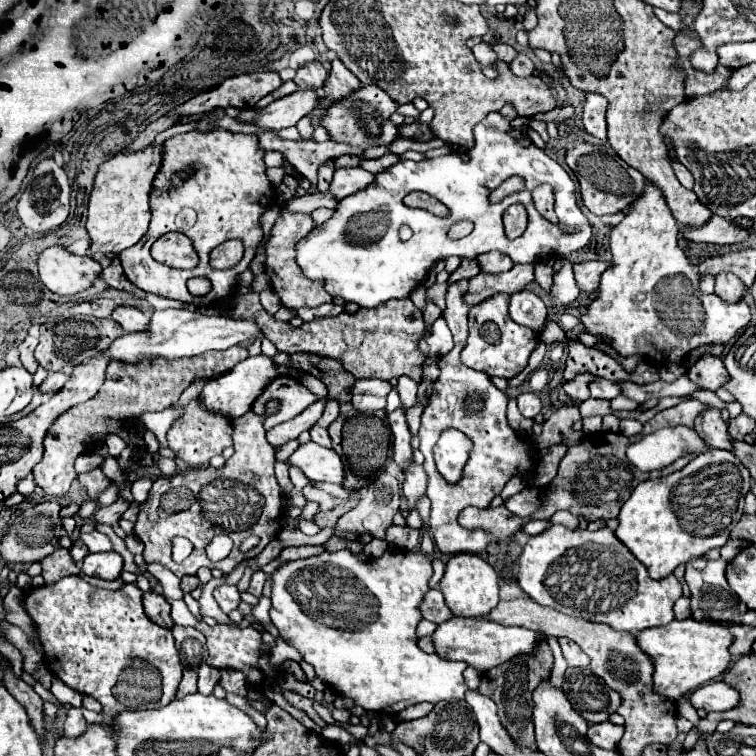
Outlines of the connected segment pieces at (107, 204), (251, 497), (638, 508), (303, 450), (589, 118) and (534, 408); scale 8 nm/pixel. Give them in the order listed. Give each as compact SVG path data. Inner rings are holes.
M161 145L147 147L137 153L117 153L99 167L89 197L89 217L87 217L91 253L119 255L127 247L135 245L147 233L151 221L149 195L159 167L161 167Z
M247 411L247 415L241 415L235 421L235 433L233 433L233 447L235 455L221 467L205 467L205 469L193 469L183 471L173 477L159 477L145 503L139 505L139 519L135 523L135 535L143 541L145 551L143 557L147 563L159 563L173 571L177 577L183 575L197 575L199 567L219 569L223 573L231 573L233 567L247 559L249 555L259 555L263 547L269 543L269 537L273 533L281 531L281 505L283 505L283 491L275 479L273 465L275 465L275 453L273 445L265 437L261 415ZM215 535L229 535L233 539L233 551L223 559L213 563L205 547L211 543ZM259 535L261 541L257 547L251 549L251 553L241 553L239 545L243 539ZM175 537L187 537L193 543L193 553L179 565L173 561L173 539Z
M711 449L667 477L639 483L619 511L615 535L647 565L653 579L663 579L677 565L703 557L709 549L727 543L727 531L745 515L745 495L749 489L751 475L747 467L731 451Z
M307 441L299 445L289 457L287 463L299 467L307 479L311 481L329 481L341 483L343 481L343 461L341 457L327 447L321 447L315 441Z
M589 93L583 107L583 127L589 135L597 137L599 141L607 139L605 111L607 111L607 99L599 97L597 93Z
M521 391L517 395L517 407L523 413L523 417L535 417L541 411L541 399L533 391Z

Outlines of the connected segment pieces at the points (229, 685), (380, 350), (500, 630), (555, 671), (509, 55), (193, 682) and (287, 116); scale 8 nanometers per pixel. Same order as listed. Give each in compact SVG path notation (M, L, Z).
M220 669L220 685L230 693L245 697L248 692L248 682L242 672L231 669Z
M258 293L239 295L233 309L227 313L233 319L255 319L265 337L269 337L279 351L285 353L317 353L333 359L341 359L343 367L353 373L355 379L397 379L409 375L421 381L423 353L417 349L417 341L425 335L423 315L410 298L387 301L375 309L359 309L357 313L341 313L337 317L315 319L293 327L291 323L281 323L273 319L261 305Z
M449 619L447 623L437 625L433 631L433 647L435 653L443 659L457 659L465 661L467 665L475 667L477 671L487 671L491 667L501 665L503 661L515 655L529 655L535 649L535 631L523 627L503 627L499 623L487 619Z
M548 636L547 642L554 657L554 665L550 677L551 685L553 685L553 687L560 688L563 681L565 680L564 676L565 676L565 671L568 668L568 665L567 662L565 661L565 658L563 657L557 638L553 636Z
M489 43L493 47L493 51L497 53L499 59L503 59L505 63L511 63L513 57L517 55L517 51L511 47L511 45L505 45L505 43Z
M185 669L177 697L183 699L183 695L191 695L191 693L197 693L197 673L193 669Z
M311 87L311 91L295 91L287 97L281 97L267 105L261 111L245 109L239 119L241 121L255 121L263 129L281 129L295 125L303 115L311 113L323 101L323 87Z

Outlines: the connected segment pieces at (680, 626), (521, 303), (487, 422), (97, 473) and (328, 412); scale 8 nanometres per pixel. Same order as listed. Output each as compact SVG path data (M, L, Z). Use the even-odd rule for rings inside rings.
M691 617L685 621L671 621L663 627L649 627L637 633L637 645L653 663L653 691L667 699L681 699L695 687L701 687L721 677L729 665L729 645L733 635L719 625L703 625Z
M523 289L523 291L517 291L517 295L511 295L509 315L515 323L541 331L547 317L547 305L537 293Z
M469 279L459 281L449 285L447 291L447 309L443 311L443 317L453 333L453 349L445 355L439 357L437 367L439 367L439 377L433 381L433 393L429 397L429 403L423 411L421 417L421 427L419 427L419 439L421 439L421 453L425 455L425 471L429 475L429 489L427 497L431 501L431 525L429 533L435 539L435 545L439 547L441 553L483 553L489 545L489 535L483 529L465 529L457 523L457 515L461 509L475 505L475 507L487 507L493 497L497 497L503 487L507 485L509 479L513 477L529 477L533 475L533 467L537 461L539 451L535 445L527 439L521 437L507 421L507 395L499 391L491 377L485 371L475 371L469 369L461 363L459 353L465 347L467 341L467 313L469 307L463 303L463 295L467 295ZM445 429L459 429L465 433L473 449L469 453L469 459L463 467L463 477L451 485L451 491L445 491L445 479L437 471L435 457L433 457L433 447L441 433Z
M95 467L95 469L87 471L87 473L81 473L77 479L79 479L79 483L83 485L85 493L87 493L93 501L97 501L99 495L111 485L109 477L101 471L101 467Z
M331 399L331 401L327 401L327 405L325 405L325 411L323 411L321 419L317 421L317 425L321 425L321 427L329 427L329 423L331 423L333 419L337 419L337 415L339 415L339 409L341 409L341 403L339 403L337 399Z

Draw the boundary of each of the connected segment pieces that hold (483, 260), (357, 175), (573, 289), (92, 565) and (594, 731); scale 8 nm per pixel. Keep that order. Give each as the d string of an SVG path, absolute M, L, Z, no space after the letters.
M491 251L487 255L477 255L475 261L479 263L483 273L503 273L503 271L513 267L513 261L507 255L503 255L501 251Z
M341 167L335 171L335 177L329 185L329 193L335 197L335 199L343 199L345 195L351 195L353 191L359 191L363 189L363 185L367 187L369 183L373 181L371 173L361 169L361 167Z
M573 265L561 267L561 271L555 273L553 279L555 279L555 285L551 287L549 293L551 293L555 307L569 305L579 297L579 287L577 287L575 277L573 277Z
M115 551L109 553L89 553L83 561L81 571L89 577L101 577L101 579L117 579L123 571L123 557Z
M609 721L605 723L597 723L597 725L589 725L589 731L587 731L587 739L589 743L601 747L601 749L617 749L619 741L623 737L623 727L621 725L613 725Z

